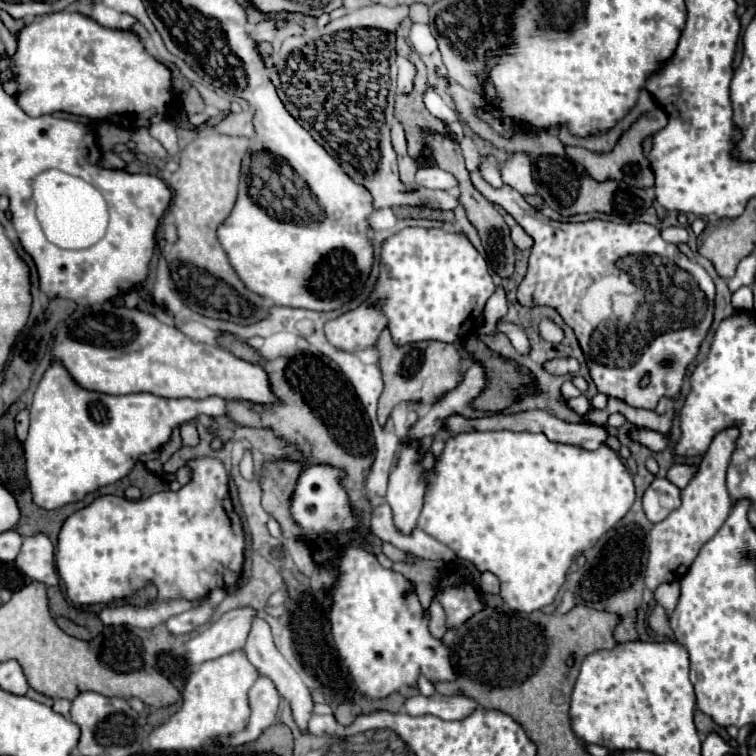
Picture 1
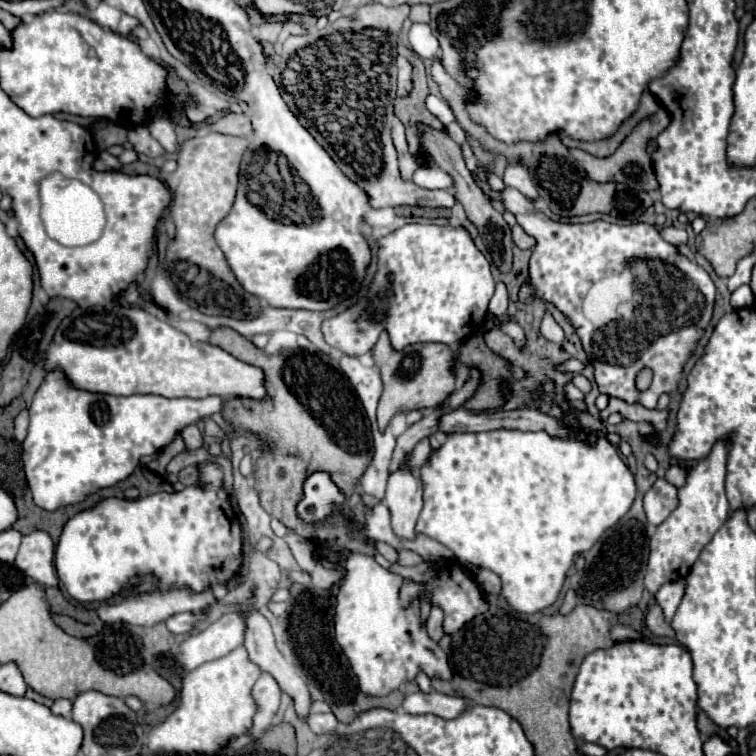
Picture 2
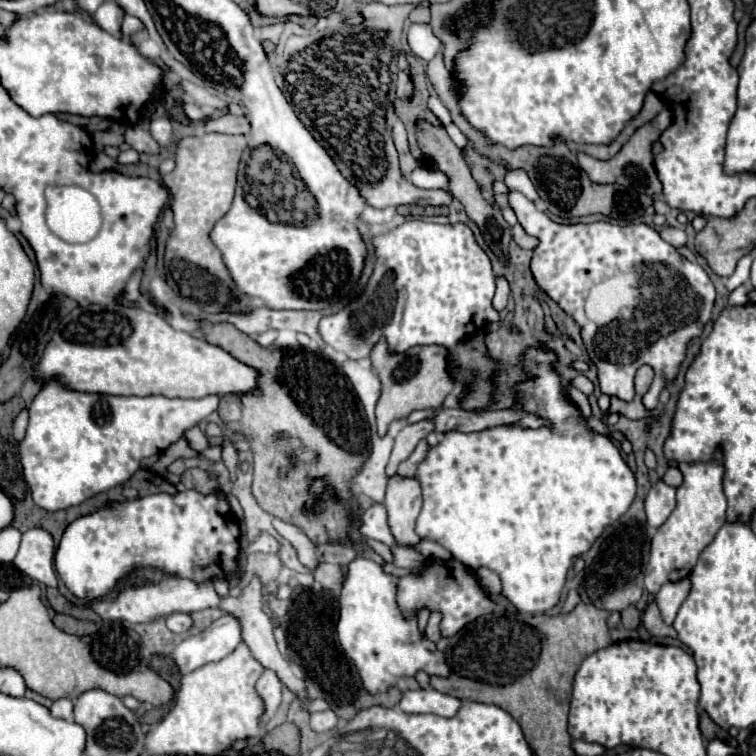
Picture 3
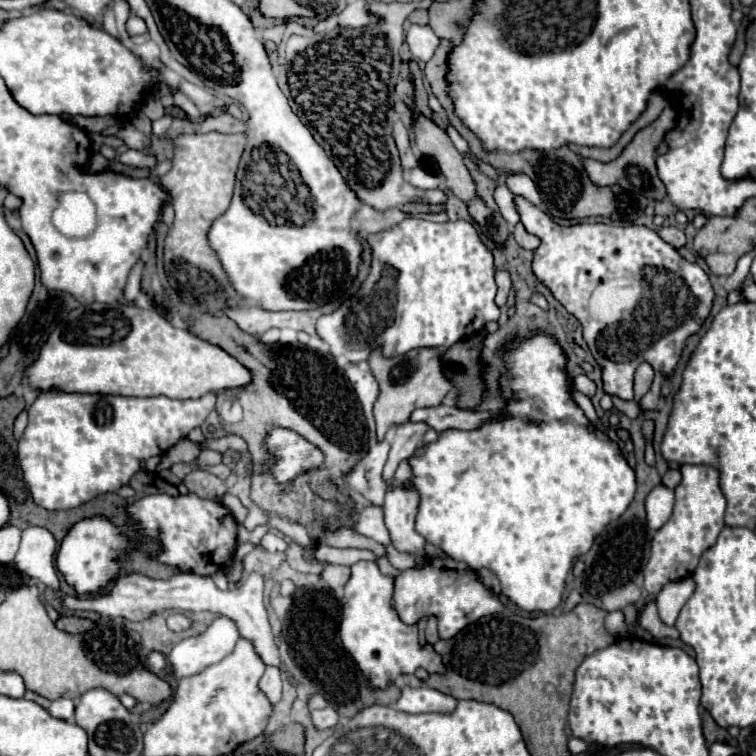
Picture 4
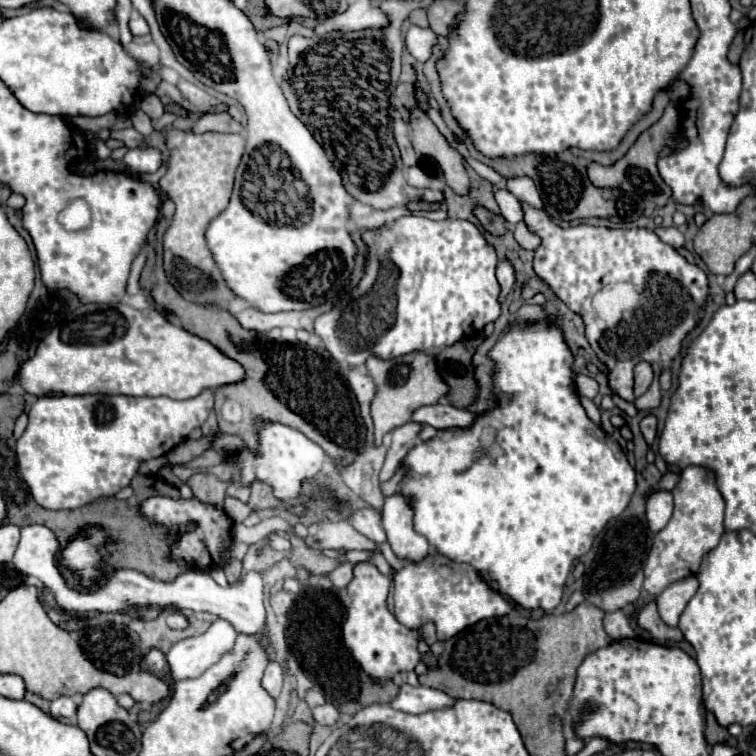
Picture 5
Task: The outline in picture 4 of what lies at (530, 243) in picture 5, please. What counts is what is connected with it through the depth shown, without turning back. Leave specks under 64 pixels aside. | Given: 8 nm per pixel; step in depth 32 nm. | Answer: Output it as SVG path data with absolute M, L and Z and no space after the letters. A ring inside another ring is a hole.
M520 222L512 228L512 236L514 236L514 240L516 240L522 248L526 248L526 250L536 250L536 248L540 246L540 238L536 238L534 234L528 234Z

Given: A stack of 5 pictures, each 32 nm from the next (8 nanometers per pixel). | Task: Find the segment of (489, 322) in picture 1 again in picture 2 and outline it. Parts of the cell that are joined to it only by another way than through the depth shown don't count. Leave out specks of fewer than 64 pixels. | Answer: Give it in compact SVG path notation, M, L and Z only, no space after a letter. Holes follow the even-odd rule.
M498 282L496 284L496 292L490 300L490 312L496 314L496 316L502 316L506 312L506 306L508 306L508 290L506 290L506 284L504 282Z

